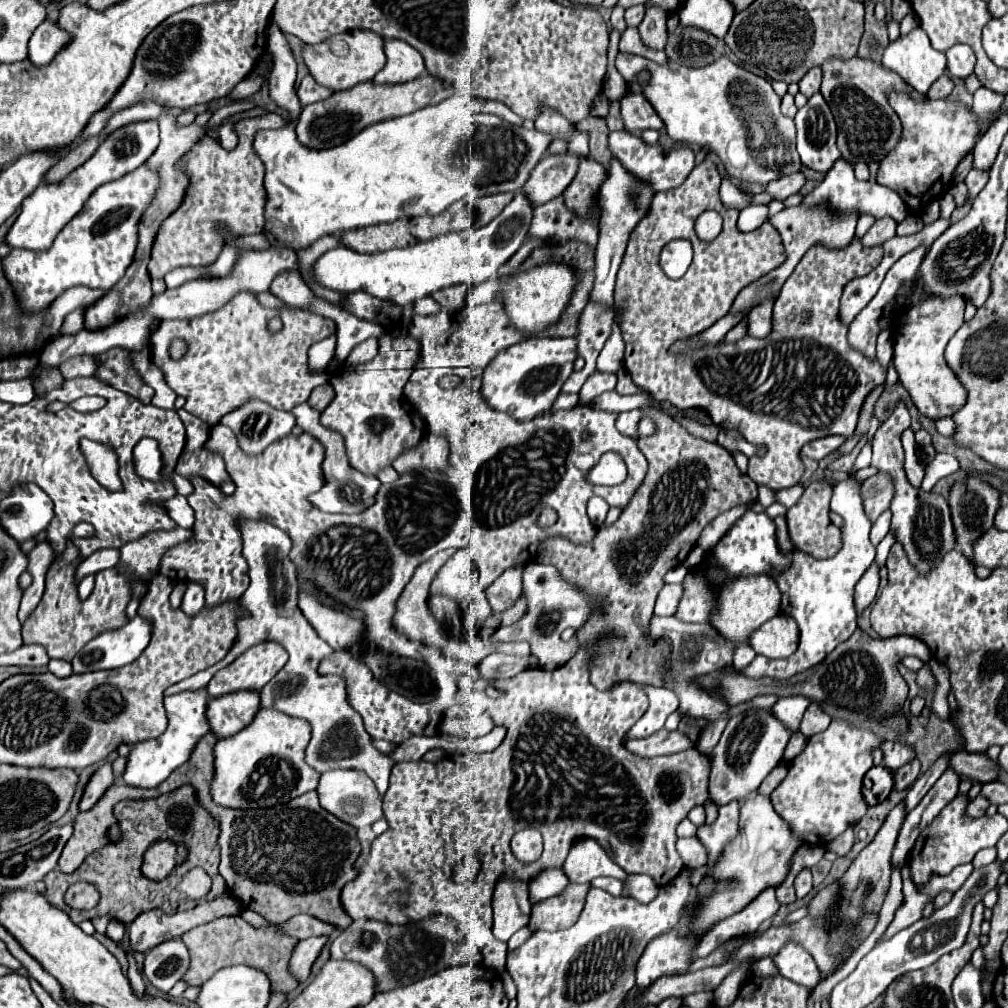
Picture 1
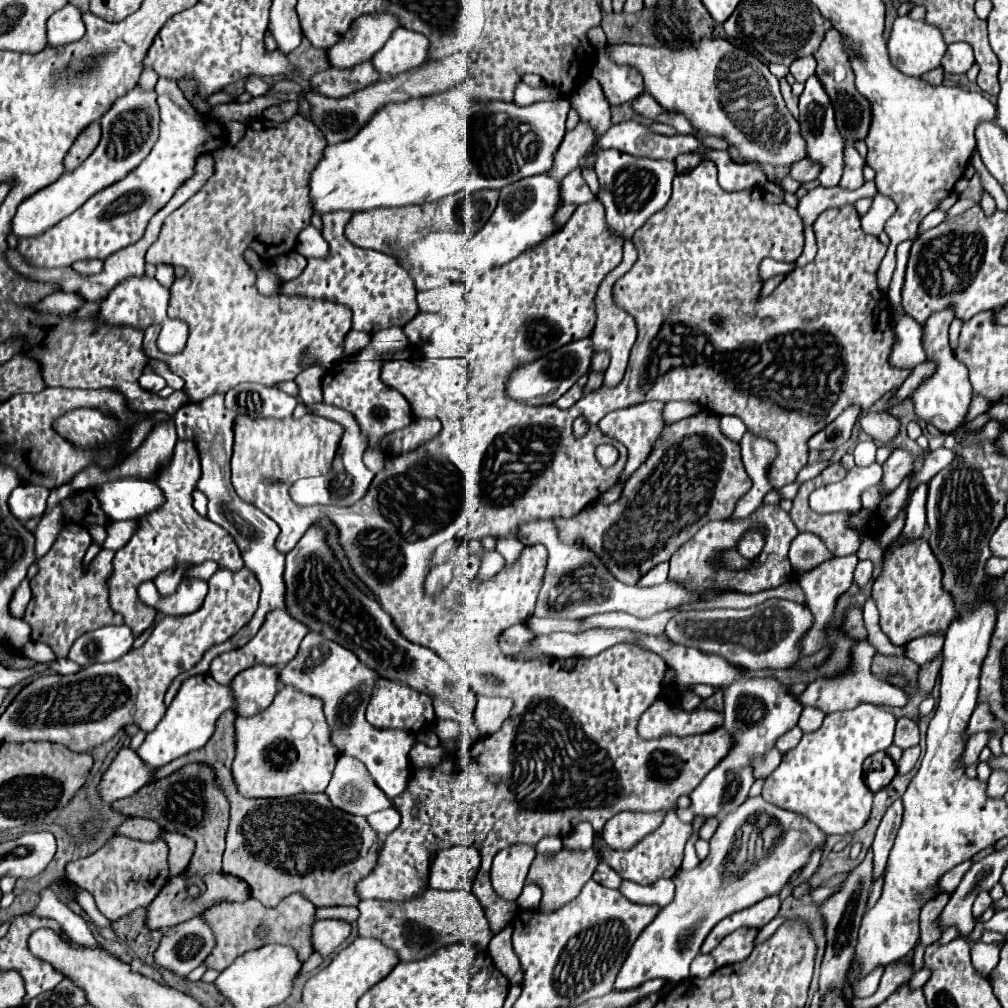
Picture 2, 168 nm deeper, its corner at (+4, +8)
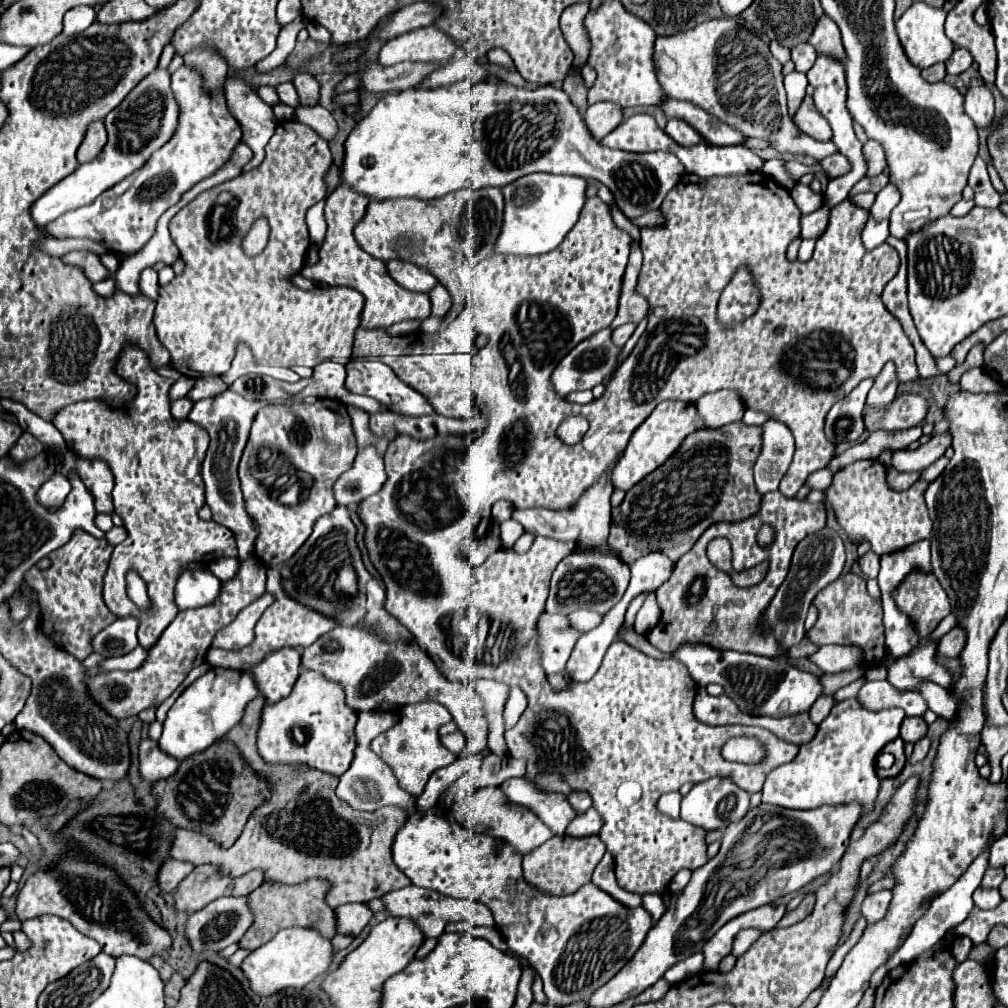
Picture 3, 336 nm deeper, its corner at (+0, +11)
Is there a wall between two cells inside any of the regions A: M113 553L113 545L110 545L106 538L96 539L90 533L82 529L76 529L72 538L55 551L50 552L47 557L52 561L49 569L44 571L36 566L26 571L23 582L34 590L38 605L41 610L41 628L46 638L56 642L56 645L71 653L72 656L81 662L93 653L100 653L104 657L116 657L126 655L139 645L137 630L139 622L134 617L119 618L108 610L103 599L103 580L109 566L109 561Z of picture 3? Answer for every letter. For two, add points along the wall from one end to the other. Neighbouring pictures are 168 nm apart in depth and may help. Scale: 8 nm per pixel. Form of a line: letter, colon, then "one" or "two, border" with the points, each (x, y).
A: two, border (118, 618), (102, 628), (90, 640), (90, 648), (93, 651)

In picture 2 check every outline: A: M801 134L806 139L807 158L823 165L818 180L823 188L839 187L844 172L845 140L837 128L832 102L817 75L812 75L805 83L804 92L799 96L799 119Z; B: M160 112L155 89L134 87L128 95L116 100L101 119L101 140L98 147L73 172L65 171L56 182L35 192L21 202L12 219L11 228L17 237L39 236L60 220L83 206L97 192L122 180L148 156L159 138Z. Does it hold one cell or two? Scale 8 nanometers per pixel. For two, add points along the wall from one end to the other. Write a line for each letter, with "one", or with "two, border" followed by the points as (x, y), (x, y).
A: one
B: one

